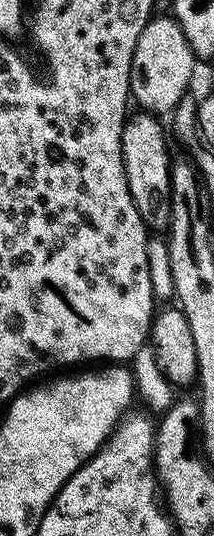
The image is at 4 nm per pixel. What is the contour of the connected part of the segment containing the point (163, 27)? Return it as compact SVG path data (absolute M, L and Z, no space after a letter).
M151 17L146 23L140 40L136 40L136 52L130 69L130 97L141 109L155 116L169 115L187 97L190 77L194 74L196 59L184 32L173 17Z

